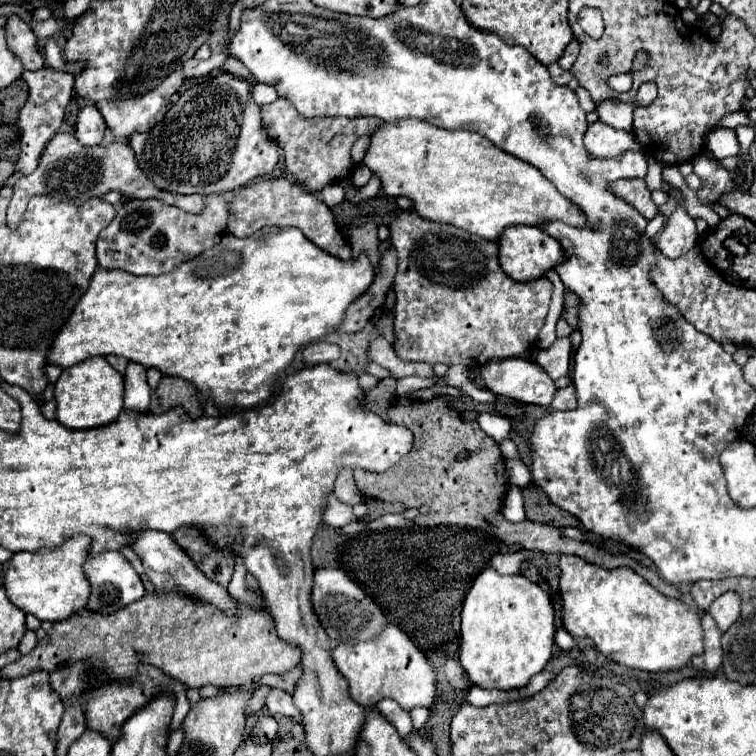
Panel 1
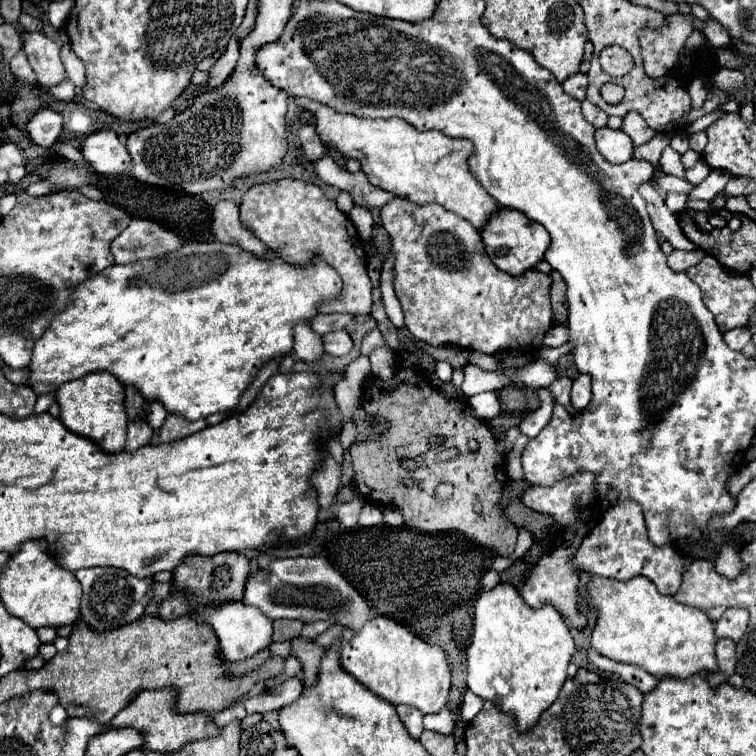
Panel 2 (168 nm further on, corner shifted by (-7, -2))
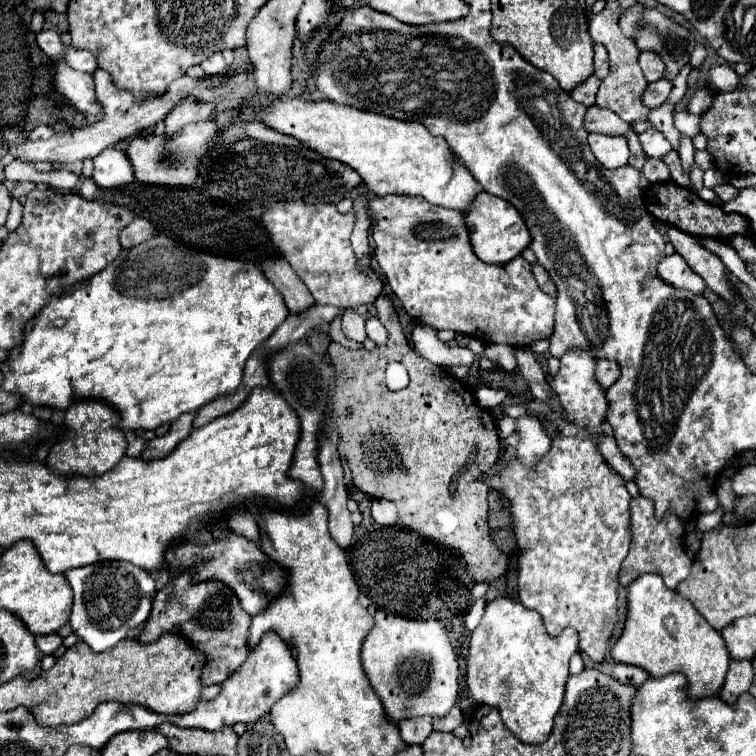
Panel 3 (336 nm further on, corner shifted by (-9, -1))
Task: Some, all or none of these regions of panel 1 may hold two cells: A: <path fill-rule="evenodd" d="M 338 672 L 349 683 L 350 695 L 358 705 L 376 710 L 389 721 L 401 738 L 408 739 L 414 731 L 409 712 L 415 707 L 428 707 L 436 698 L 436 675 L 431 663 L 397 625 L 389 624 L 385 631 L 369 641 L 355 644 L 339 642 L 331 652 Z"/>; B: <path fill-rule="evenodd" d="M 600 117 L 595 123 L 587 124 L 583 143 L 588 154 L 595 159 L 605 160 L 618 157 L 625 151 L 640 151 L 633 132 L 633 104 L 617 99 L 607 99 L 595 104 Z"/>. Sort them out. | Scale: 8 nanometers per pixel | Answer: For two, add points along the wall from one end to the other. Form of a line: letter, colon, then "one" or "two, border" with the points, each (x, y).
A: two, border (372, 708), (380, 699), (391, 698), (405, 710), (409, 711)
B: two, border (599, 121), (615, 128), (630, 132)

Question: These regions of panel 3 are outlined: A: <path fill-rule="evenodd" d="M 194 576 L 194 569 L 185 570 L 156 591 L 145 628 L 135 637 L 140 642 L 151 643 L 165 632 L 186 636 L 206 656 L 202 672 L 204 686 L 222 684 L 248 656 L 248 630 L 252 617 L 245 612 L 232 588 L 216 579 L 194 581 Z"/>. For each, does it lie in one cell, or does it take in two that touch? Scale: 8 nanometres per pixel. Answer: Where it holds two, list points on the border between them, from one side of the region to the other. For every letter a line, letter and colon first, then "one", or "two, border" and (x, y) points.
A: one

